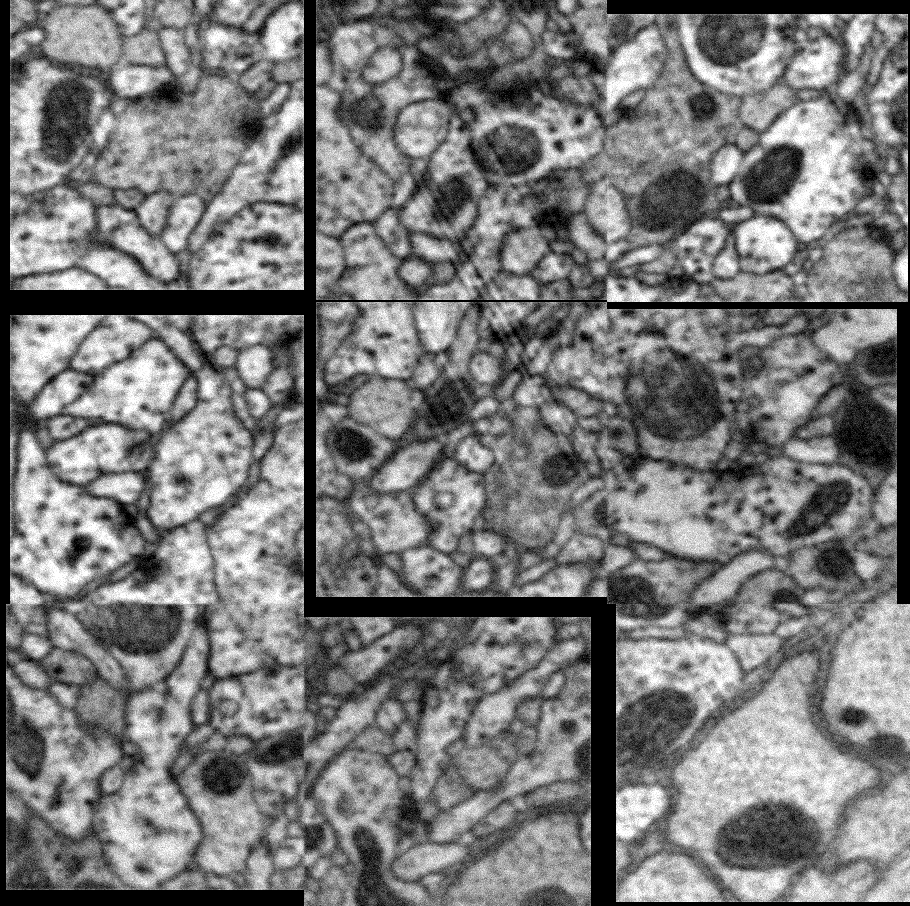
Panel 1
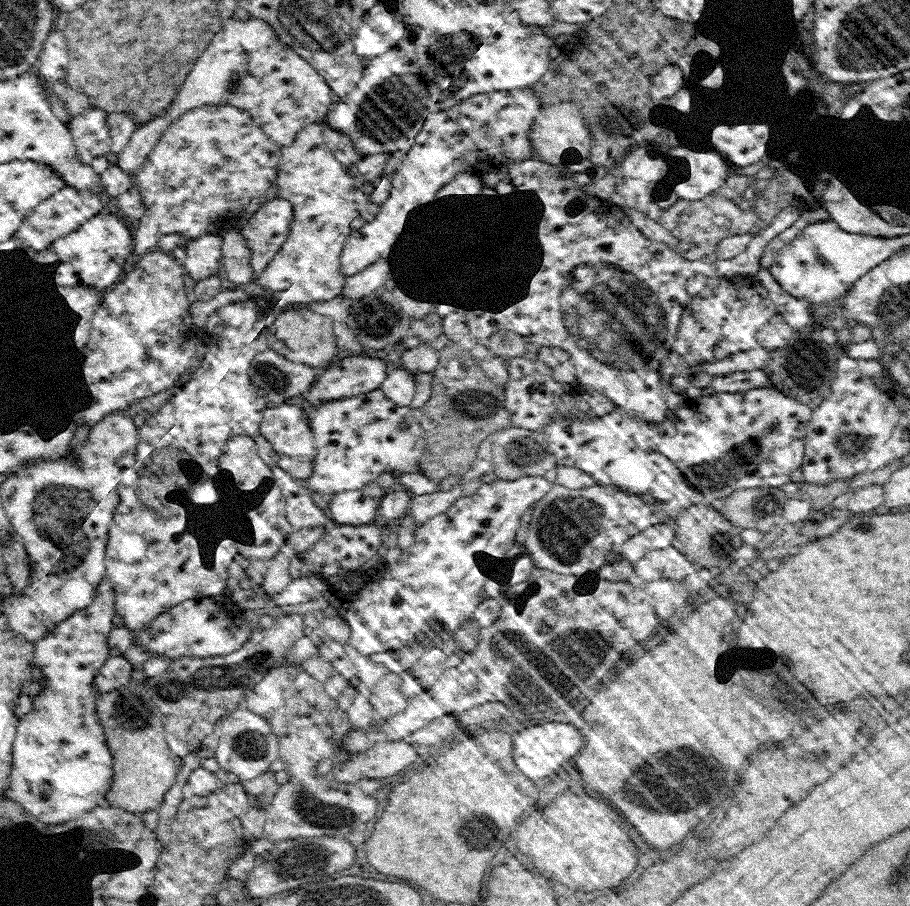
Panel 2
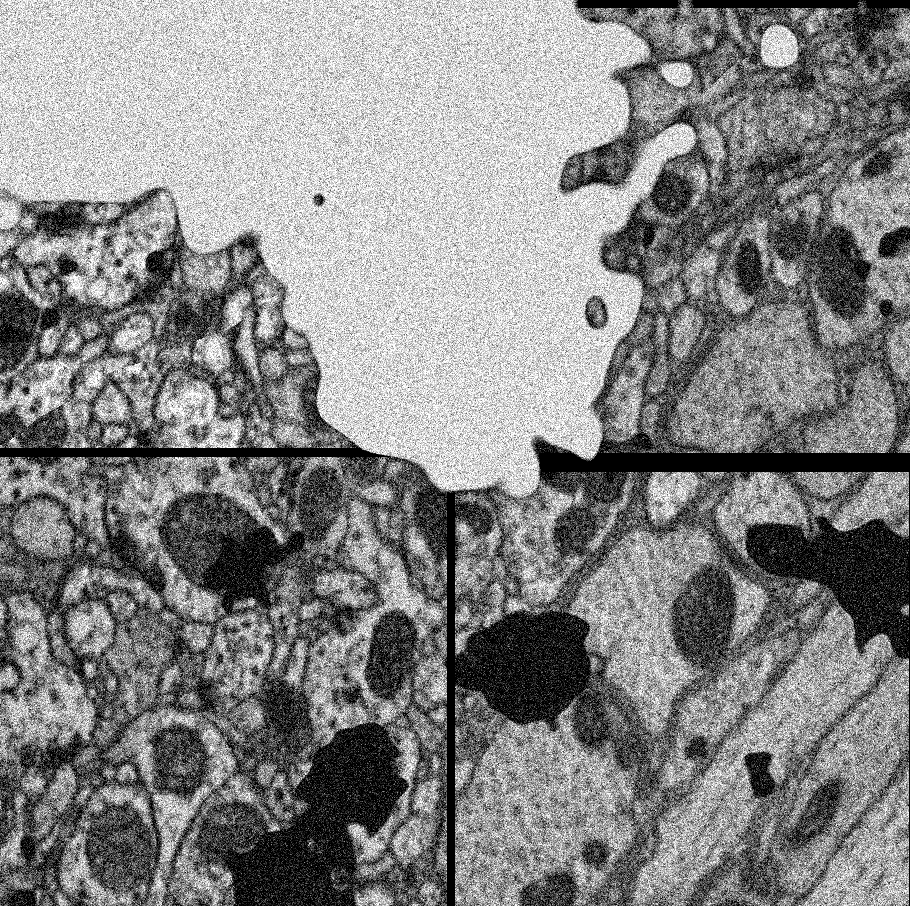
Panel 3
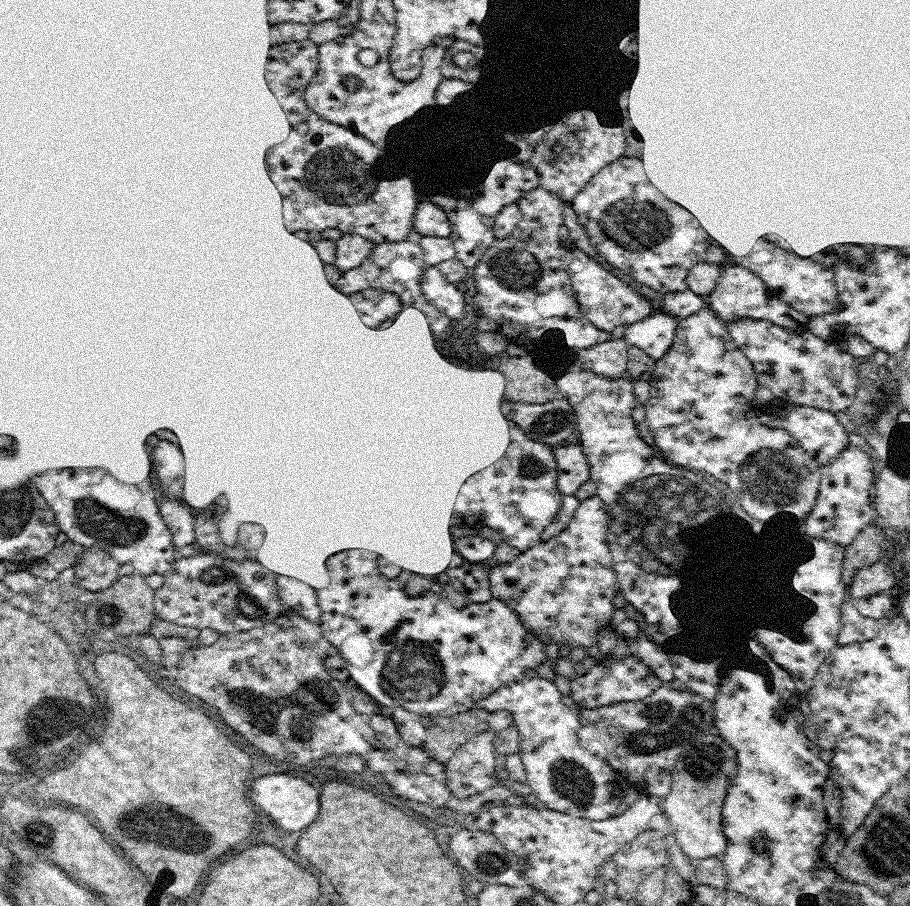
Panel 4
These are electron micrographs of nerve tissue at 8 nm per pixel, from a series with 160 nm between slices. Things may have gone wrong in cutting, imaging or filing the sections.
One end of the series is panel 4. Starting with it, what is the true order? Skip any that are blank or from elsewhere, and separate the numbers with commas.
4, 3, 2, 1

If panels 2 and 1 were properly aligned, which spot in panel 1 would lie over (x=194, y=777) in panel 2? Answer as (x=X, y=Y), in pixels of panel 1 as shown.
(x=292, y=842)

